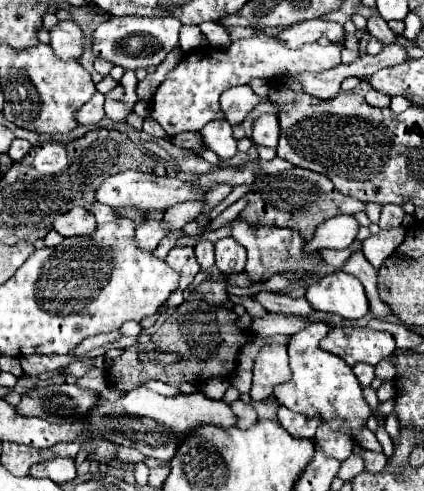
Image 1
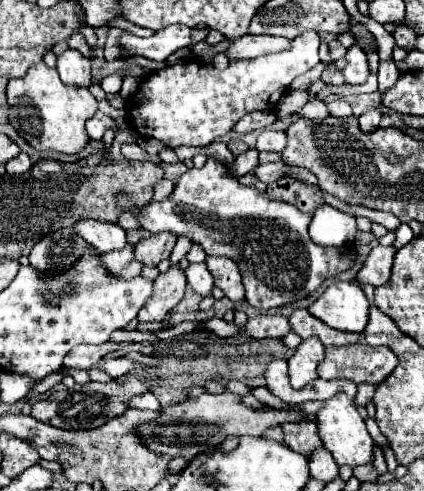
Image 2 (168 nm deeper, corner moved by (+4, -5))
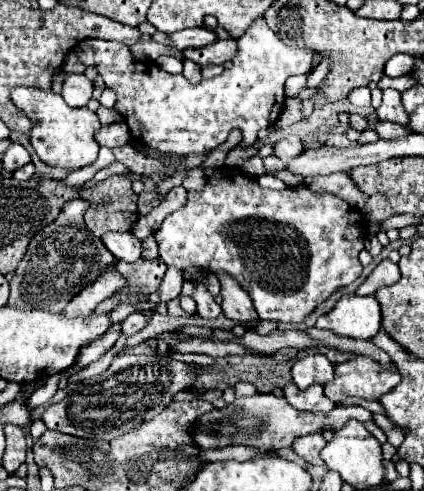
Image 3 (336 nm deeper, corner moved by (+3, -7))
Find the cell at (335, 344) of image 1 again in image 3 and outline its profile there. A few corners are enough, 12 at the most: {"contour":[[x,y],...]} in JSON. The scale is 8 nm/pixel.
{"contour":[[364,356],[336,364],[324,394],[378,400],[400,372]]}

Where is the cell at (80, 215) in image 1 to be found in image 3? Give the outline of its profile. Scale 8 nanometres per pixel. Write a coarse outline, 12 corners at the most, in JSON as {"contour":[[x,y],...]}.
{"contour":[[106,232],[102,242],[118,260],[136,262],[132,232]]}

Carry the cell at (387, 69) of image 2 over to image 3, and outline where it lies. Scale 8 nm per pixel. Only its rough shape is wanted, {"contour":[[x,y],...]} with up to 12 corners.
{"contour":[[384,90],[376,112],[382,120],[408,126],[400,92]]}

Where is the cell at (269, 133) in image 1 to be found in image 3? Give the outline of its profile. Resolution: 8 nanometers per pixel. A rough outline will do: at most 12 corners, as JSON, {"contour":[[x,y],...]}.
{"contour":[[300,136],[278,140],[274,154],[288,162],[302,154]]}

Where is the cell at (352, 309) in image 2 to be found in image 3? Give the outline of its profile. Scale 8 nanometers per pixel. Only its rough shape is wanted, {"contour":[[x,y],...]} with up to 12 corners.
{"contour":[[344,294],[316,328],[372,338],[382,326],[374,296]]}

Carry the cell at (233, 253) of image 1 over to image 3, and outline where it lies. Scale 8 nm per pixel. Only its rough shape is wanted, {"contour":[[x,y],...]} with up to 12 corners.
{"contour":[[216,274],[222,310],[228,318],[252,326],[258,322],[252,300],[232,276]]}

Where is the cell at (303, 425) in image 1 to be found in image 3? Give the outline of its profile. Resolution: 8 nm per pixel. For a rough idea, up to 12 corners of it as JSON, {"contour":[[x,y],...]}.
{"contour":[[306,434],[294,440],[294,452],[322,464],[320,450],[326,446],[322,434]]}

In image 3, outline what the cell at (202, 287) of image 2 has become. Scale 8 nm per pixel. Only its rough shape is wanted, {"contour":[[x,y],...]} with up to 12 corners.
{"contour":[[196,282],[192,298],[202,318],[216,318],[222,308],[208,292]]}

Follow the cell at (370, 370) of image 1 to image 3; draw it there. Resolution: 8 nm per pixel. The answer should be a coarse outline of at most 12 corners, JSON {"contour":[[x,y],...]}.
{"contour":[[322,384],[298,390],[282,386],[284,398],[298,410],[330,412],[336,404],[324,396]]}

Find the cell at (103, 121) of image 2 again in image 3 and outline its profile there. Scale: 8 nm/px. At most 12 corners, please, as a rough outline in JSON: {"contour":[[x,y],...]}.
{"contour":[[124,122],[96,130],[96,142],[108,148],[130,142]]}

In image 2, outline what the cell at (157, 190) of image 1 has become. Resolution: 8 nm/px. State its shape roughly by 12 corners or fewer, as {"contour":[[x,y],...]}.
{"contour":[[215,158],[131,212],[231,258],[257,310],[355,264]]}

